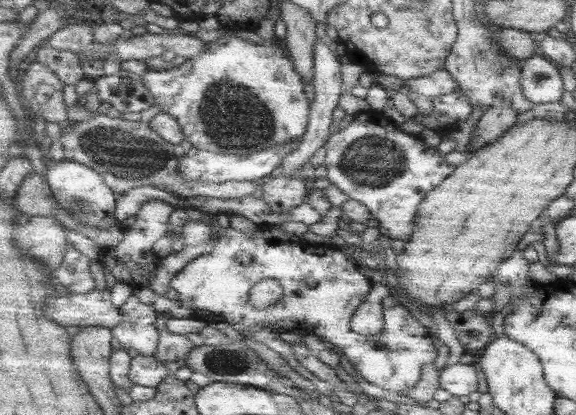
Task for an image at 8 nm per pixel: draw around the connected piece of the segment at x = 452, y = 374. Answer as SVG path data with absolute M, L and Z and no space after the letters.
M462 363L446 365L440 371L438 385L452 397L470 395L472 391L476 391L476 373L478 373L476 365L462 365Z

